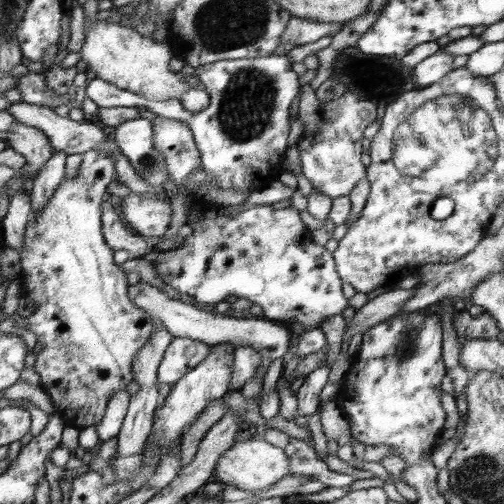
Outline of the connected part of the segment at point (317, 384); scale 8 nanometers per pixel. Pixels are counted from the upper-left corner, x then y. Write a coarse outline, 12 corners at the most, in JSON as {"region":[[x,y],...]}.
{"region":[[320,365],[298,388],[294,420],[308,427],[320,410],[318,396],[328,382],[331,368]]}

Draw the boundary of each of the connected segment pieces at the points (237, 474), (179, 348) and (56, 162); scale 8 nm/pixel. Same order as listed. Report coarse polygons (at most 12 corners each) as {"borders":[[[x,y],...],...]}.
{"borders":[[[251,437],[219,456],[211,480],[256,492],[290,473],[284,449]],[[173,338],[159,364],[159,382],[173,386],[215,346]],[[68,154],[51,156],[34,178],[31,214],[41,212],[65,181]]]}

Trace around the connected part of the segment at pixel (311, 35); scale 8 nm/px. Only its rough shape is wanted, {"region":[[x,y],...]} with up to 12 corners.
{"region":[[292,17],[280,39],[294,46],[334,36],[344,24]]}

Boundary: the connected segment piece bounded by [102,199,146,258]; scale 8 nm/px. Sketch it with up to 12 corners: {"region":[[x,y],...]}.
{"region":[[103,200],[104,239],[116,251],[145,257],[146,242]]}

